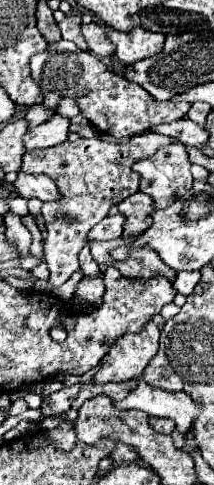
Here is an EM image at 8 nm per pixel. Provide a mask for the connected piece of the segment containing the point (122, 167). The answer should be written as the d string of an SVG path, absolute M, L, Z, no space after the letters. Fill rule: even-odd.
M145 131L141 135L135 135L131 141L127 143L109 143L101 137L91 137L91 139L77 139L77 141L65 141L59 143L57 147L47 147L47 149L39 149L39 151L27 151L23 157L23 173L45 173L49 177L55 179L55 183L61 189L61 201L57 203L43 203L43 217L47 223L47 243L45 243L45 261L47 267L51 271L49 283L51 287L59 287L63 285L71 273L75 273L79 269L79 251L87 245L87 231L91 231L91 227L95 223L99 223L111 207L121 203L123 199L135 194L139 191L139 183L141 176L132 170L132 165L139 159L145 159L149 155L153 155L157 151L157 145L169 145L173 139L153 133L153 131ZM57 213L67 213L69 217L65 219L55 219Z

